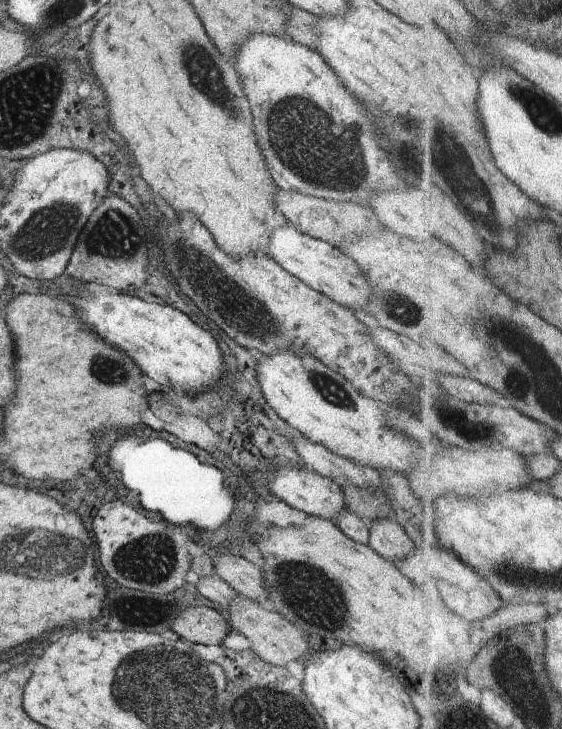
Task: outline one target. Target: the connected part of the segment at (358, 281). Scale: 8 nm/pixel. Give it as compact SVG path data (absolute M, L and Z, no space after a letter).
M290 223L275 229L268 248L268 254L286 272L299 278L310 288L321 292L340 305L345 305L350 309L361 308L366 311L365 307L368 306L373 296L373 288L364 275L360 276L359 264L349 254L339 251L324 241L313 239Z

